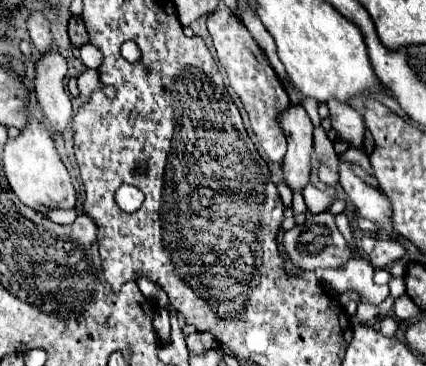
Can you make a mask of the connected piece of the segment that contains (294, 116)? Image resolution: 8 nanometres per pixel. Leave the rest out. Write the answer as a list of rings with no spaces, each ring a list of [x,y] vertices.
[[[290,106],[280,114],[280,126],[286,132],[288,152],[282,162],[284,182],[292,192],[302,192],[310,178],[312,156],[312,122],[302,106]]]

